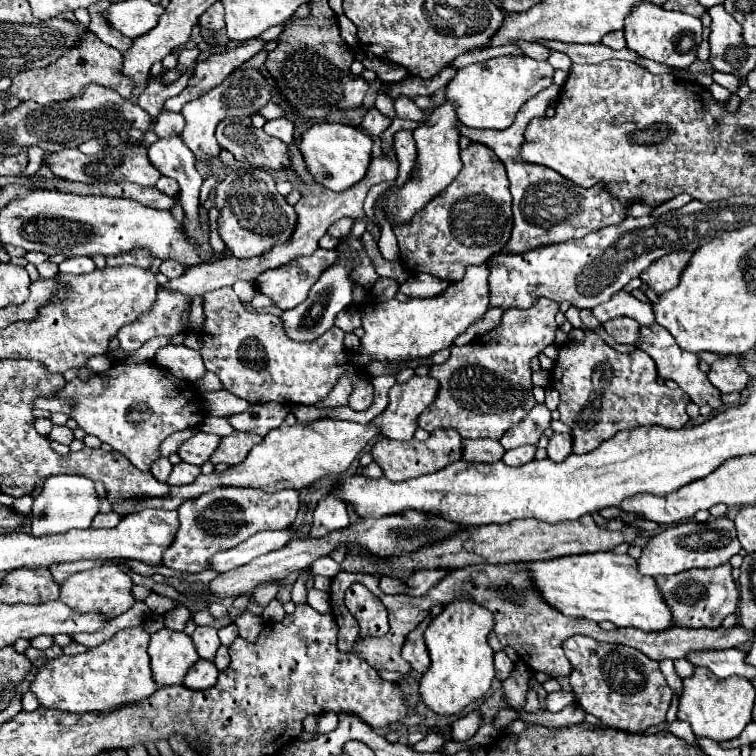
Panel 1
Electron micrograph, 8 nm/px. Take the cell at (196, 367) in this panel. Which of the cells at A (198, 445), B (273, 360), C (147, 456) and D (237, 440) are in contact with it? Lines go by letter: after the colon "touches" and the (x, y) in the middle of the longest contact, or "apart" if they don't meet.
A: apart
B: touches (202, 360)
C: touches (172, 372)
D: apart

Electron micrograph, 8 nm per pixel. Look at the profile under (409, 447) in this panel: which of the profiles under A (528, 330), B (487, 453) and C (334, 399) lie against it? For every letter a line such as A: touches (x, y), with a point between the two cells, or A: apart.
A: touches (449, 427)
B: touches (461, 449)
C: apart

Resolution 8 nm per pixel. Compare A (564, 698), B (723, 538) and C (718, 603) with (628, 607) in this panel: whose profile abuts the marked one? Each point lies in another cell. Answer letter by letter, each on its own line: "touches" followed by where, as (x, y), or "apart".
A: apart
B: touches (642, 574)
C: touches (665, 600)

